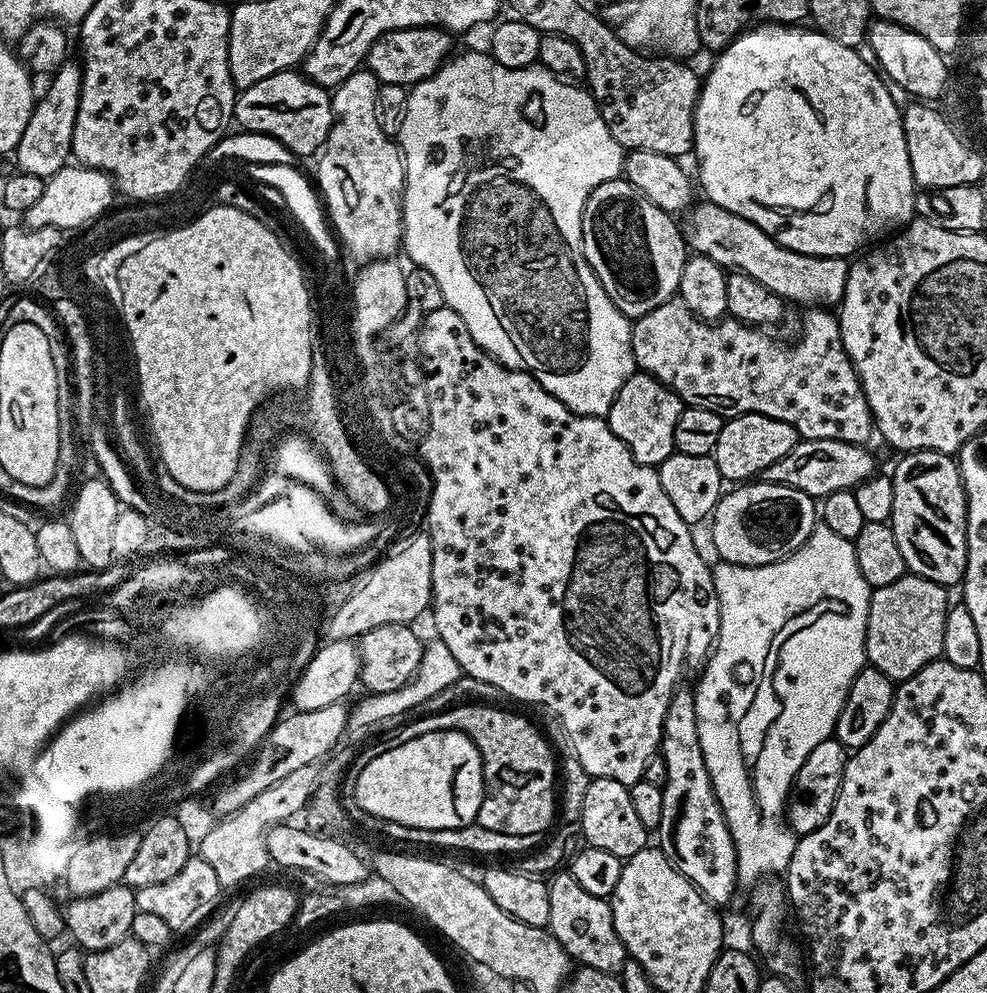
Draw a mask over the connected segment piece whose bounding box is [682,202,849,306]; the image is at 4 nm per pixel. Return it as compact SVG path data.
M693 203L683 217L685 220L682 220L684 243L695 255L708 256L714 262L718 262L720 267L725 270L750 274L750 278L762 282L762 286L766 286L766 290L778 294L781 300L785 302L793 300L796 304L804 304L803 306L839 305L841 298L844 296L844 287L848 277L849 261L845 257L811 256L810 254L795 252L779 244L773 236L766 235L758 226L754 226L754 222L750 222L717 204L703 203Z

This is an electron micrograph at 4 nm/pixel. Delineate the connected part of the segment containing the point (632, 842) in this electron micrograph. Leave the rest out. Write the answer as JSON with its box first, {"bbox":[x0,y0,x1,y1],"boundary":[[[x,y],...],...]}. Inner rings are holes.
{"bbox":[579,778,650,862],"boundary":[[[614,778],[589,779],[579,819],[583,839],[593,848],[614,854],[621,862],[629,860],[634,854],[638,854],[638,850],[647,848],[650,844],[650,829],[642,826],[642,821],[630,802],[628,790],[629,785],[614,782]]]}

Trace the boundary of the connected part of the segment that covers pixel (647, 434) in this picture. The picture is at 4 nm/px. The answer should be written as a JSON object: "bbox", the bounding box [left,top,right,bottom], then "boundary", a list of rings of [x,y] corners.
{"bbox":[606,372,686,466],"boundary":[[[633,372],[618,390],[606,417],[610,430],[626,442],[637,464],[658,466],[674,451],[674,426],[678,426],[678,414],[686,407],[680,395],[670,390],[662,381],[646,372]]]}

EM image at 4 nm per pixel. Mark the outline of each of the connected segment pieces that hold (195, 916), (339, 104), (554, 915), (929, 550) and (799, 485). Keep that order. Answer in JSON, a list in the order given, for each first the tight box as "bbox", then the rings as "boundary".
[{"bbox":[135,854,222,934],"boundary":[[[193,854],[188,857],[186,866],[182,866],[182,870],[174,874],[174,878],[166,878],[166,882],[158,882],[155,886],[135,889],[136,910],[158,914],[158,918],[165,920],[166,926],[170,926],[174,934],[192,934],[221,907],[220,892],[222,886],[218,882],[218,874],[214,874],[210,867],[210,862],[206,862],[206,858],[199,854]]]},{"bbox":[314,70,404,262],"boundary":[[[361,70],[350,74],[350,78],[343,80],[331,93],[334,119],[328,141],[319,153],[320,165],[314,177],[319,195],[326,205],[327,219],[339,243],[345,249],[348,247],[349,254],[357,256],[360,262],[395,257],[395,252],[401,251],[404,238],[404,157],[397,141],[378,126],[376,99],[380,86],[374,73]]]},{"bbox":[547,870,630,976],"boundary":[[[560,870],[552,877],[553,880],[547,881],[550,894],[547,930],[577,965],[602,970],[602,974],[611,976],[619,974],[630,957],[622,938],[618,938],[618,930],[614,930],[611,903],[603,896],[590,894],[590,890],[582,890],[582,886],[578,886],[578,878],[574,878],[571,871]]]},{"bbox":[890,450,968,586],"boundary":[[[934,450],[906,452],[899,459],[896,469],[891,469],[890,472],[894,486],[894,510],[890,523],[894,530],[894,538],[898,538],[898,550],[902,550],[902,558],[906,562],[908,572],[913,576],[930,578],[930,582],[938,582],[945,586],[959,585],[964,579],[968,557],[968,507],[959,463],[949,453]]]},{"bbox":[763,438,876,498],"boundary":[[[818,438],[817,440],[797,439],[796,445],[778,462],[770,465],[763,479],[770,484],[790,486],[794,490],[802,490],[802,494],[813,498],[823,498],[838,490],[855,490],[866,478],[876,471],[876,460],[868,453],[867,447],[850,442],[838,442]]]}]

